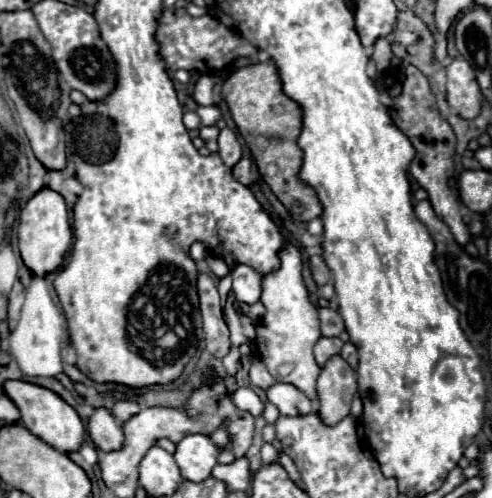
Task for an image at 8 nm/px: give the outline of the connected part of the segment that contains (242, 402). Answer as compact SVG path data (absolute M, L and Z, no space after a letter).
M237 388L231 394L231 400L237 408L241 408L245 412L251 412L253 416L259 416L263 412L263 402L259 400L259 396L251 388Z

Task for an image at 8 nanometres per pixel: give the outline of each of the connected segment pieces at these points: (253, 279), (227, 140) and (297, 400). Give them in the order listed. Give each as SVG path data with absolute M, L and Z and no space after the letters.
M239 264L231 270L231 276L233 276L233 292L235 292L235 298L239 302L245 302L245 304L255 304L259 300L259 294L261 294L261 276L251 268L251 266L245 266L245 264Z
M221 128L217 144L219 144L219 156L221 156L221 160L229 168L233 168L239 162L239 158L241 158L241 144L237 142L235 132L229 130L229 128Z
M273 384L267 390L267 400L279 408L281 416L303 416L313 412L313 402L291 384Z

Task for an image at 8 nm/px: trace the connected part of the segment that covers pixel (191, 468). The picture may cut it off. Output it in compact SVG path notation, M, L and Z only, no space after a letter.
M191 434L183 438L175 448L175 462L181 470L181 476L191 482L203 482L211 476L213 466L217 464L219 448L211 442L207 434Z

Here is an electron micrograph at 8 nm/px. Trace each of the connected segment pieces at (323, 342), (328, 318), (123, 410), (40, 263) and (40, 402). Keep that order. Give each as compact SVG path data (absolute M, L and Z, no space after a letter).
M319 338L319 342L315 344L315 362L319 364L319 368L323 368L329 358L337 356L341 352L341 346L343 342L339 338Z
M323 308L319 310L319 318L321 318L321 336L339 336L345 330L339 312Z
M121 400L121 402L117 402L117 404L113 406L111 414L113 414L119 422L127 422L127 420L129 420L129 418L133 418L135 414L139 414L139 410L141 410L141 406L139 406L137 402Z
M49 188L37 192L19 216L19 252L25 266L31 270L31 274L47 276L49 272L55 272L63 264L71 242L73 232L69 226L69 212L65 200Z
M7 380L5 394L19 408L21 424L27 430L31 430L37 438L41 438L43 442L47 442L49 446L53 446L55 450L65 452L65 454L77 452L81 448L81 444L85 440L85 426L83 426L81 418L77 416L77 412L65 400L61 400L55 392L29 384L29 382L21 382L21 380Z

